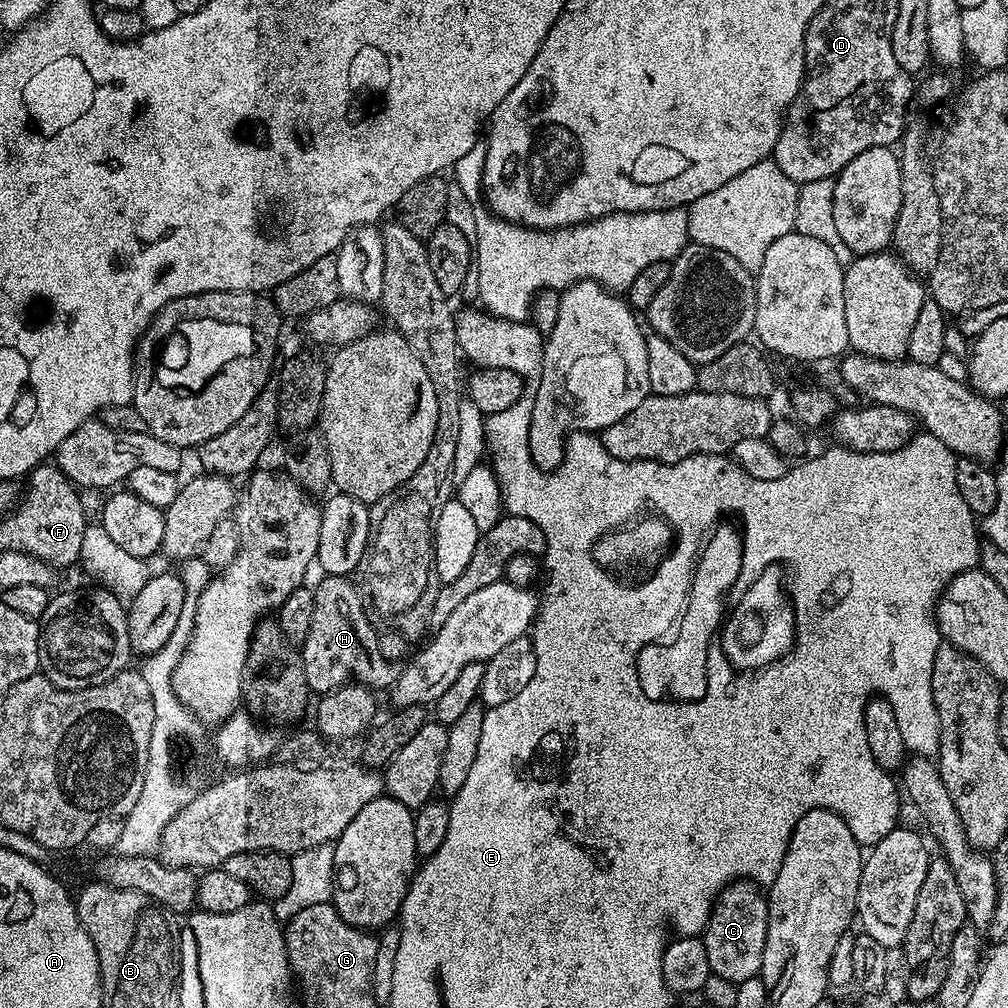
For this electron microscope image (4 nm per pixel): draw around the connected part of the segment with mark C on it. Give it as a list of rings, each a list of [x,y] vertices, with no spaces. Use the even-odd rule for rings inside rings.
[[[745,879],[733,880],[726,885],[713,904],[708,924],[702,933],[712,974],[730,978],[730,982],[737,985],[746,982],[746,978],[760,976],[764,967],[762,954],[766,950],[767,933],[768,898],[761,885]]]

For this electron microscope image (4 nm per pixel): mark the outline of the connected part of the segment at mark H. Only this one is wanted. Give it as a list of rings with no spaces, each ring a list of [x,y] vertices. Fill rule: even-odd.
[[[324,576],[321,581],[314,588],[314,618],[310,618],[310,634],[302,645],[309,689],[323,694],[353,682],[373,690],[391,689],[400,676],[401,665],[382,658],[378,651],[378,632],[372,629],[373,621],[364,611],[360,589],[346,576]]]

